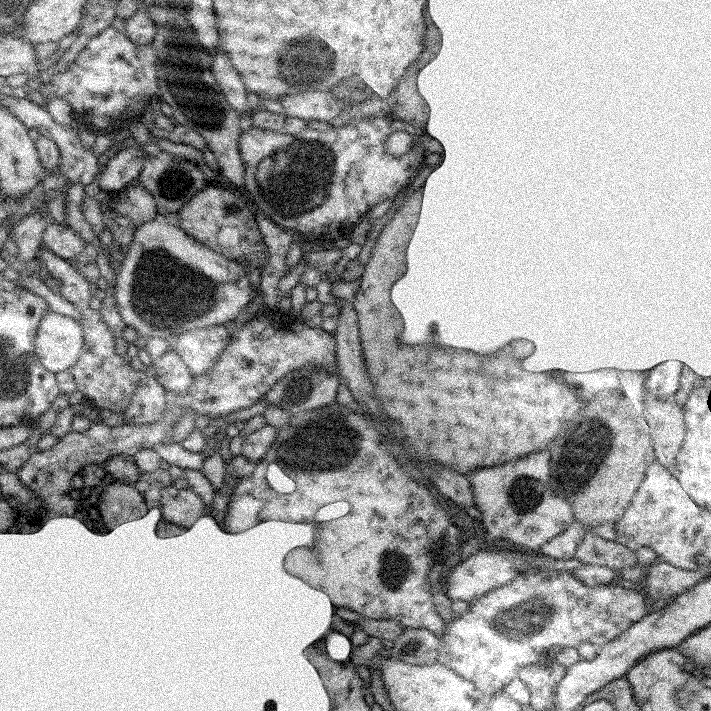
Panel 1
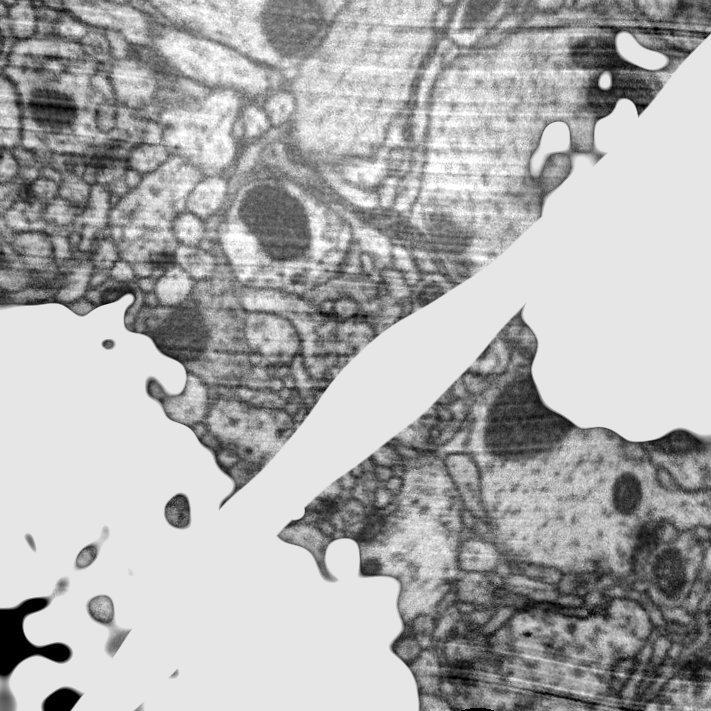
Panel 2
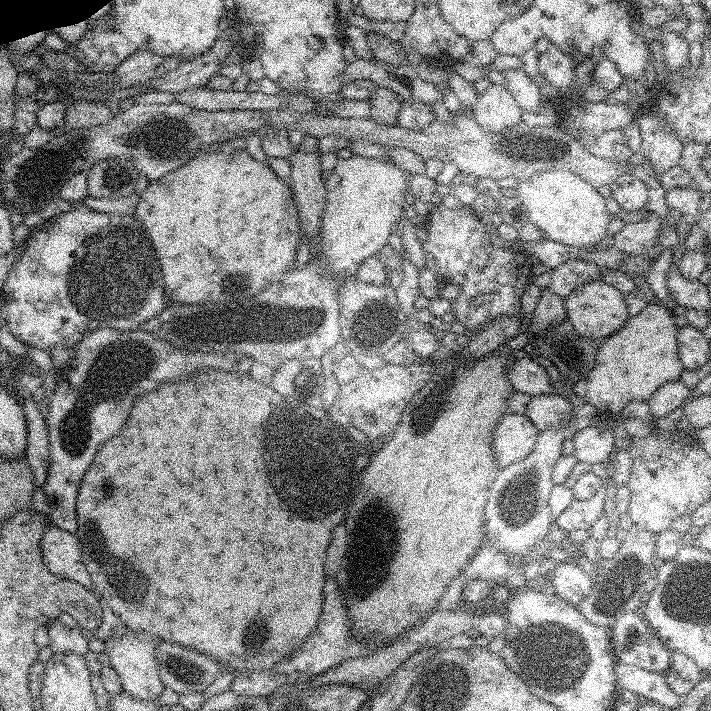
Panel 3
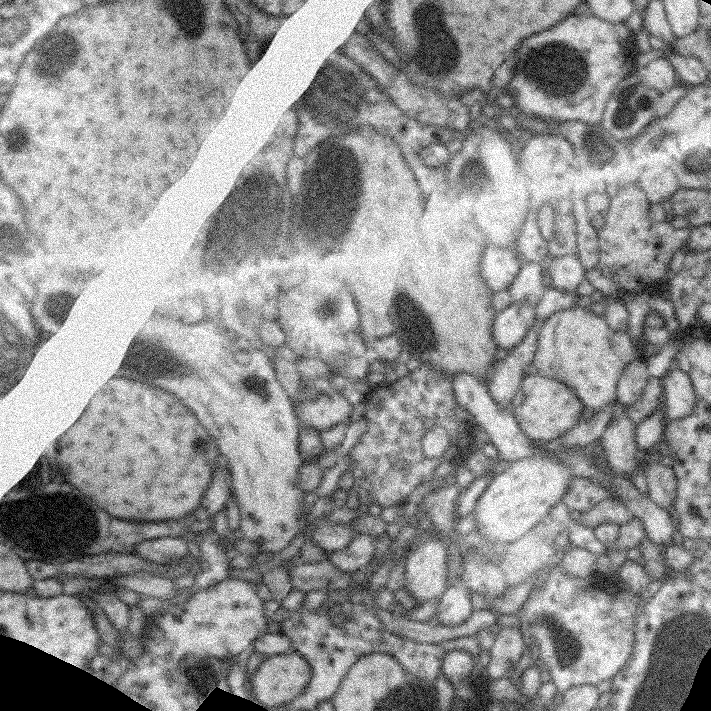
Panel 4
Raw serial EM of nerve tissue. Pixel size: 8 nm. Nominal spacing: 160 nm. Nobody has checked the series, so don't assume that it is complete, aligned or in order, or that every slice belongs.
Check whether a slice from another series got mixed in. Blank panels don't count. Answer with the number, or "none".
none

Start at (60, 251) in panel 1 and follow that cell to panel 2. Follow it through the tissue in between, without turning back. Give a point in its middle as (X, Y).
(174, 286)

